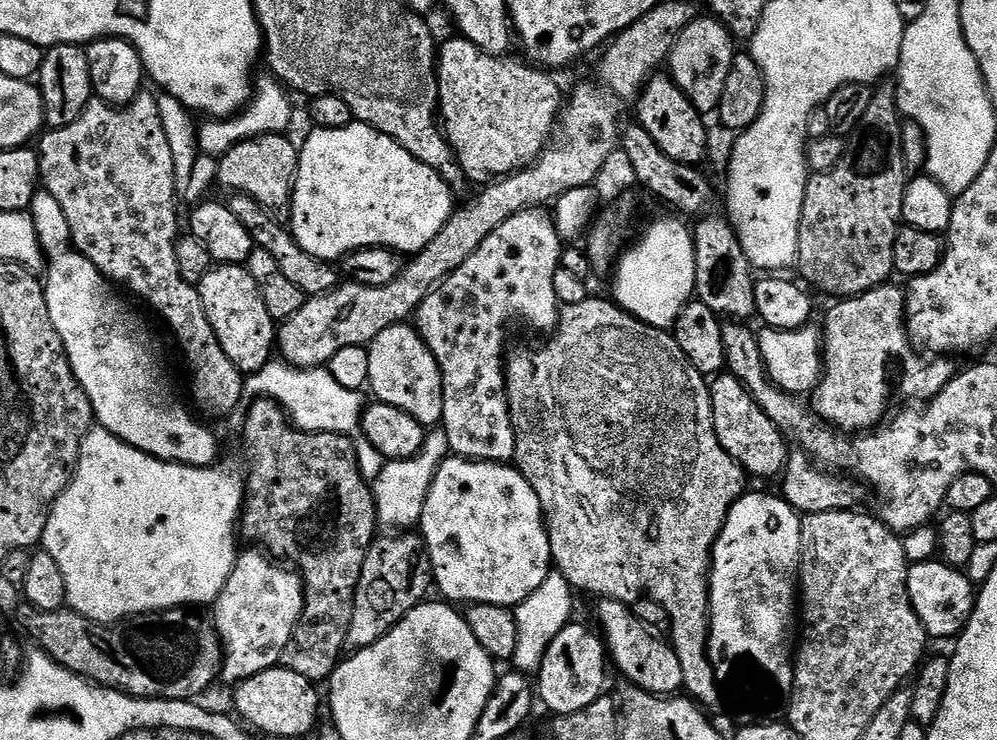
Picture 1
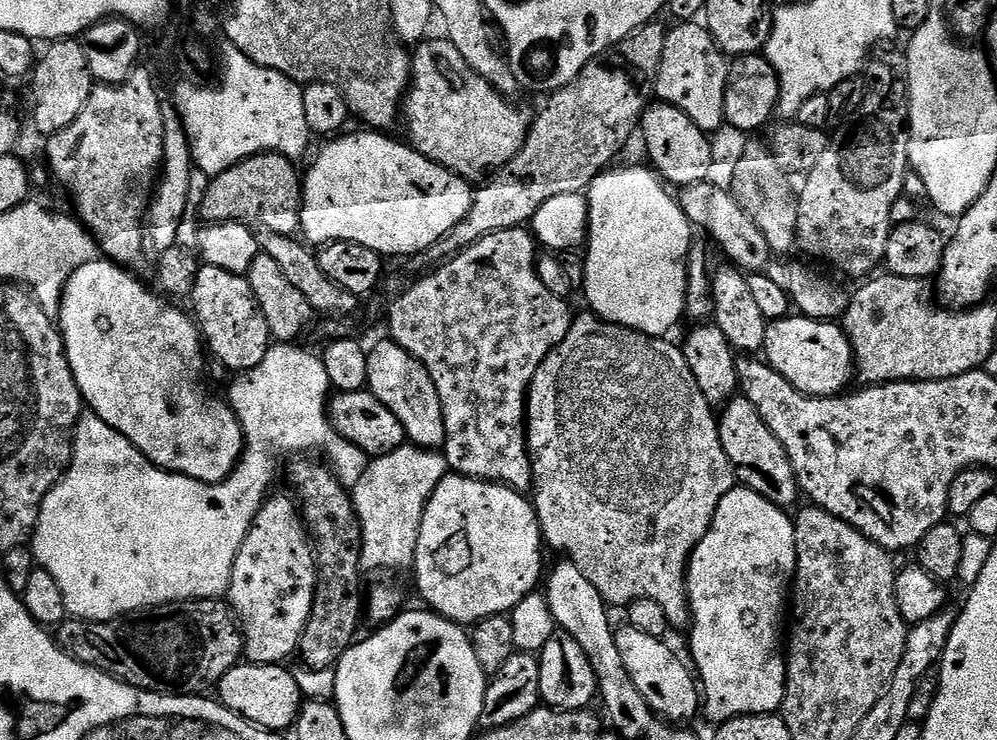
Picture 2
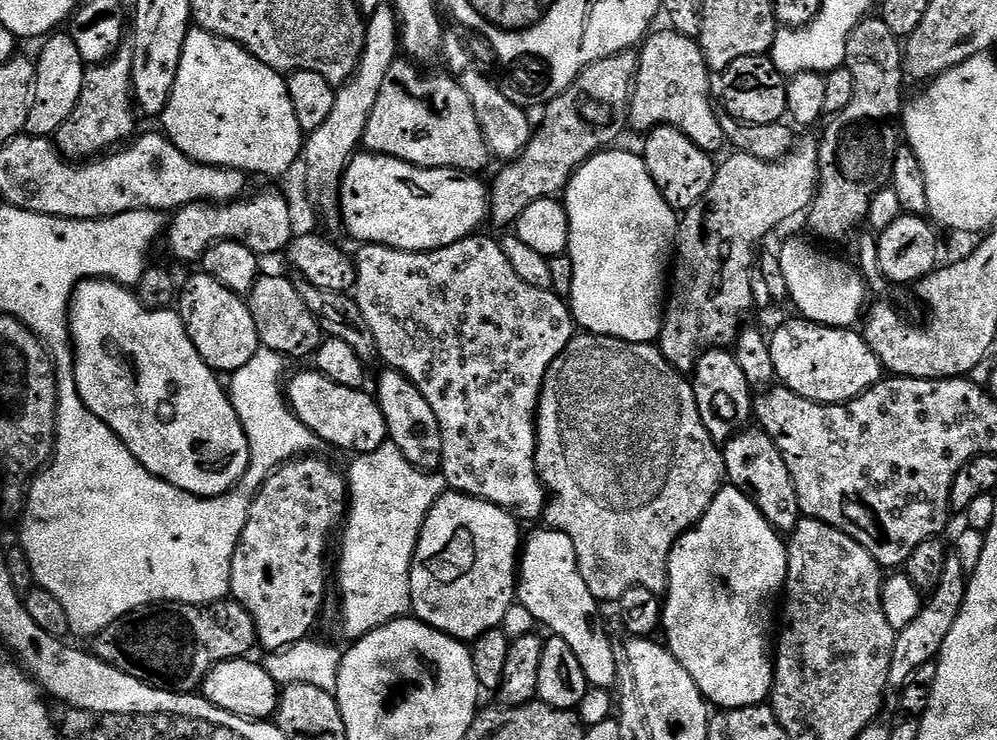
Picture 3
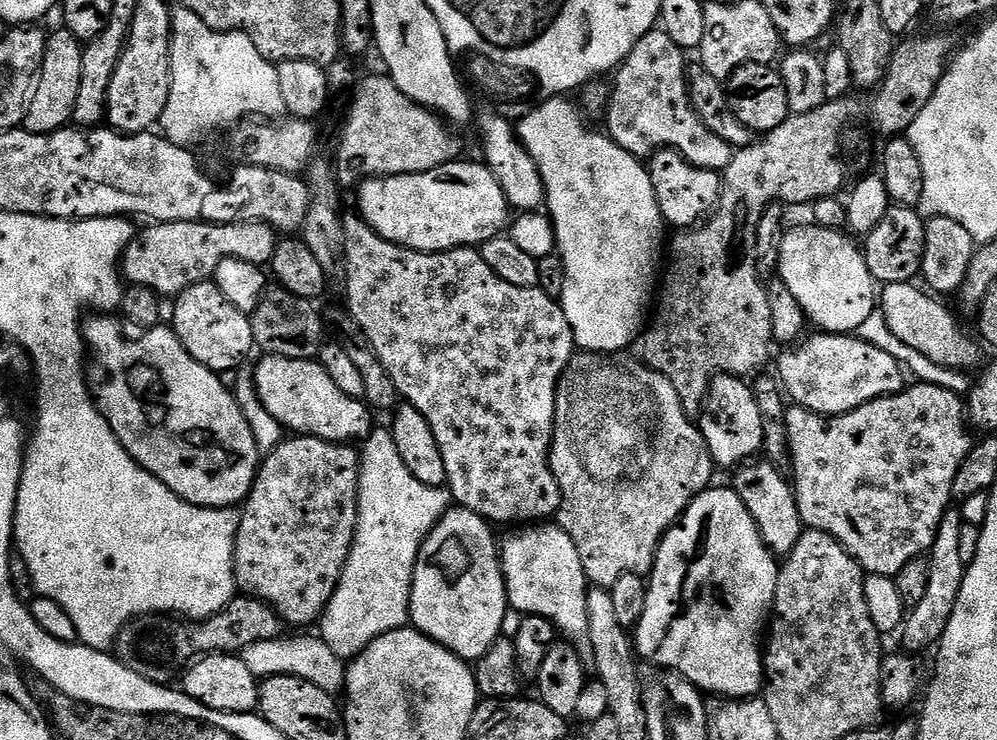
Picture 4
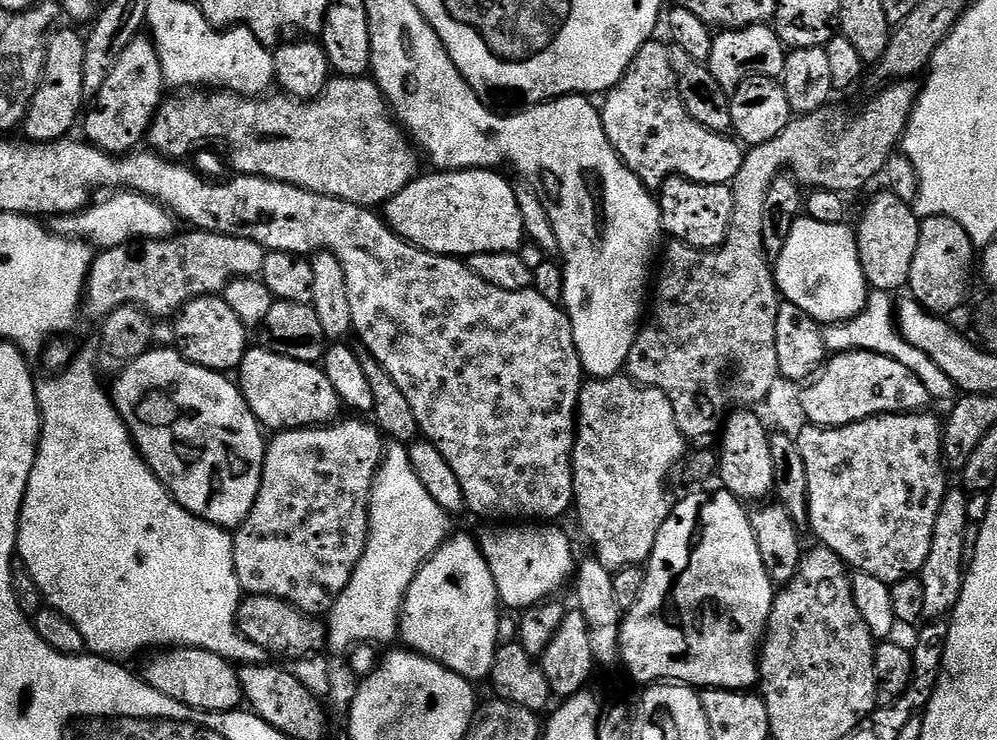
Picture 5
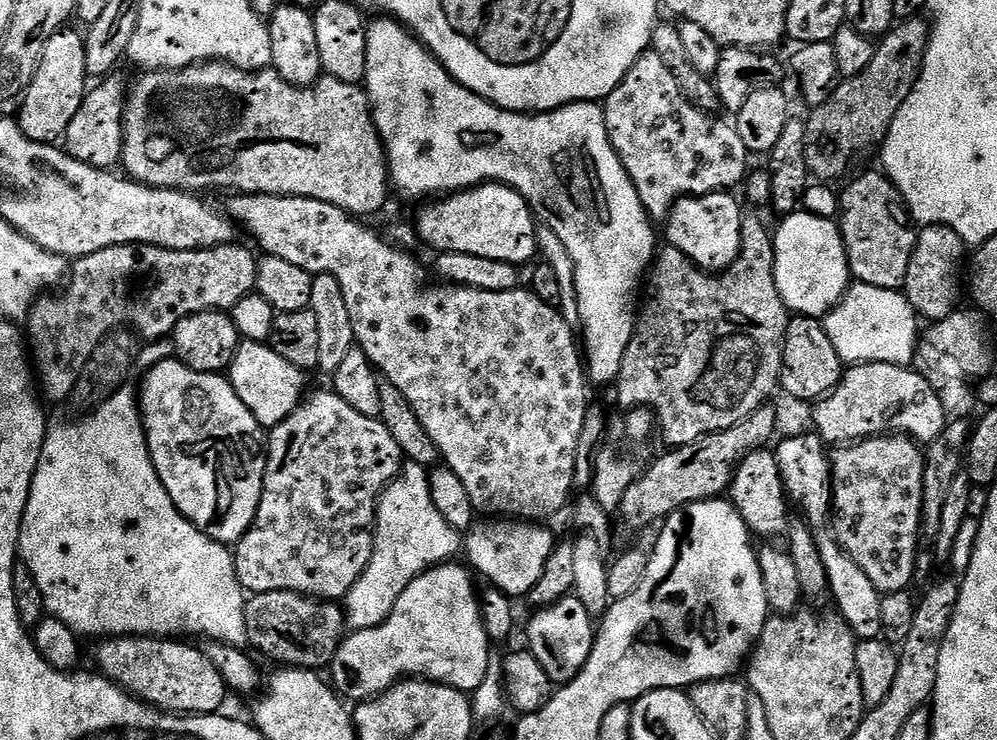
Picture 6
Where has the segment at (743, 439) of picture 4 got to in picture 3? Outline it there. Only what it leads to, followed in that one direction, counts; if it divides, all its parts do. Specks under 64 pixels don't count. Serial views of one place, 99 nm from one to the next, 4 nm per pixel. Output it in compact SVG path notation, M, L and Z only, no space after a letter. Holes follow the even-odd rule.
M712 348L701 354L694 369L692 389L696 392L702 426L706 426L710 438L717 444L727 444L749 427L754 416L754 393L746 382L746 374L742 374L742 366L738 366L735 355L728 348Z

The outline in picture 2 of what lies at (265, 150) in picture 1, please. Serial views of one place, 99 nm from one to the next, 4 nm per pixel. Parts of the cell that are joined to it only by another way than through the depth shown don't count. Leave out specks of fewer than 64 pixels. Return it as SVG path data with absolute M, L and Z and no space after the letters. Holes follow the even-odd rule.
M276 152L259 153L230 166L224 173L207 181L208 189L200 200L200 216L208 224L225 224L238 220L241 224L265 228L279 236L295 237L300 232L300 205L302 203L302 176L296 173L297 165Z

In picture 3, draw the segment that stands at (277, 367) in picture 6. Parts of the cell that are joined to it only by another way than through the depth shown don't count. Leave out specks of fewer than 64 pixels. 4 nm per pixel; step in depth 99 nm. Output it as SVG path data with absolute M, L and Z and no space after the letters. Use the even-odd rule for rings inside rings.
M315 370L300 372L286 384L288 405L304 425L325 445L333 444L344 452L359 454L373 452L378 446L389 443L386 418L375 395L359 388L338 386Z

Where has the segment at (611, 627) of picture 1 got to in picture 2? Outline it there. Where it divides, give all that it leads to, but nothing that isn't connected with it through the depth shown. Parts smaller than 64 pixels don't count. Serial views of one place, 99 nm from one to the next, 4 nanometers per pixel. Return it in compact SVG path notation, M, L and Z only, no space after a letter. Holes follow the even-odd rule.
M624 626L615 633L618 654L622 654L622 666L626 666L626 674L630 674L630 682L638 686L638 690L646 698L646 702L657 716L668 722L688 722L702 708L702 692L694 679L694 672L687 663L683 664L672 653L668 642L658 638L650 638L650 634L642 634L642 630Z

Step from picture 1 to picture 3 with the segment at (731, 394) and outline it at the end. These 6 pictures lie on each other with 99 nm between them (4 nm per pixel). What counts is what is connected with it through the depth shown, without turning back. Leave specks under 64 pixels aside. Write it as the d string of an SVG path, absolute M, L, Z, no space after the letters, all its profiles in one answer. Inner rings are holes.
M752 426L732 437L722 448L726 480L731 487L737 488L758 506L758 510L781 534L790 534L802 519L798 494L794 490L794 478L786 470L784 455L778 446L759 427Z

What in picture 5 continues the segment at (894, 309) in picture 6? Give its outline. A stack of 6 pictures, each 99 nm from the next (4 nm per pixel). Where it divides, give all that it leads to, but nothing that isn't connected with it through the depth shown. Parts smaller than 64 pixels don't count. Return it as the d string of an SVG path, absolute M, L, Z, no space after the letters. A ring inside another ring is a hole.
M873 291L868 297L866 306L854 318L843 320L840 324L827 325L824 328L824 344L829 353L873 352L889 356L902 362L902 366L906 366L906 370L910 370L919 378L922 386L926 386L929 397L933 401L948 399L951 401L958 392L956 384L950 378L946 378L946 374L942 374L942 370L938 370L936 363L926 354L922 354L922 350L914 350L914 346L910 346L904 341L896 323L894 300L893 304L892 300L893 297L887 292Z

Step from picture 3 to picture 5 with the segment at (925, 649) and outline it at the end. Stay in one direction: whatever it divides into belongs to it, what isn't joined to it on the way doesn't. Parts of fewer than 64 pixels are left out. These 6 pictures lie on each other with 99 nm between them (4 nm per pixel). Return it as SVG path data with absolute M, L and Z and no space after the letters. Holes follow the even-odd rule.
M950 490L942 498L942 506L938 510L938 519L934 522L934 538L930 538L930 554L926 554L926 562L918 574L922 586L924 587L925 611L924 620L936 622L941 618L947 617L956 609L958 598L962 594L964 577L966 575L966 566L962 562L962 549L966 542L966 526L969 524L967 518L967 502L969 493L964 490Z

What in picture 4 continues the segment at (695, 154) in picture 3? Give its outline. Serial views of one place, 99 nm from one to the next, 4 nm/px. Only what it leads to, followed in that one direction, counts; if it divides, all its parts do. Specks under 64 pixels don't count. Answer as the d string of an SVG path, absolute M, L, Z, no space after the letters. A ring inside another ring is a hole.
M672 148L659 149L650 158L647 169L654 186L654 194L658 198L660 212L664 215L665 225L669 229L695 229L716 211L720 203L721 173L711 172L709 168L694 166L682 153Z

